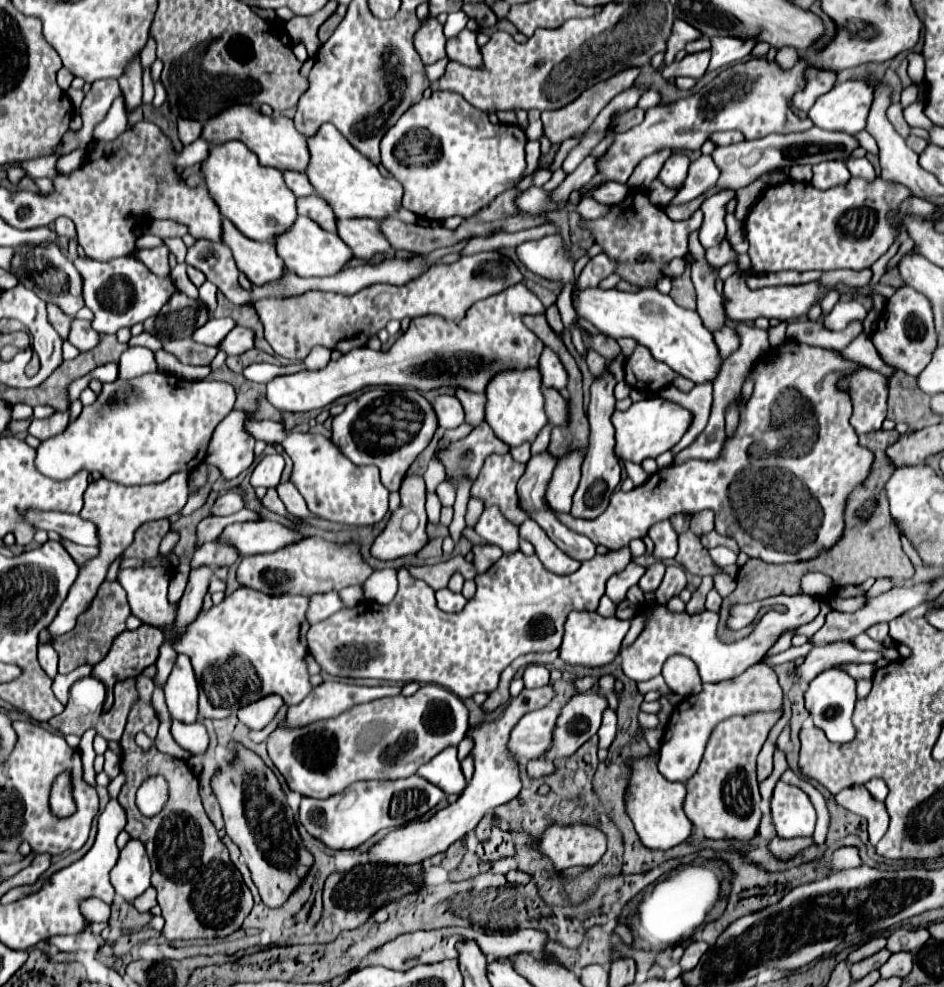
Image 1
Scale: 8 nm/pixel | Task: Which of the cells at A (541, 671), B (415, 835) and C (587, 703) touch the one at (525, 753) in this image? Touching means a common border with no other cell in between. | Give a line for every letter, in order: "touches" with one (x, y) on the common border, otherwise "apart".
A: apart
B: touches (519, 720)
C: touches (551, 734)

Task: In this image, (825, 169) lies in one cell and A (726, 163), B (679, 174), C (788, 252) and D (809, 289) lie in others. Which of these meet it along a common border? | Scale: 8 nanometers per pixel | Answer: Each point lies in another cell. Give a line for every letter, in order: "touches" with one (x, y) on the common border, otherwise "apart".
A: touches (828, 159)
B: apart
C: touches (828, 188)
D: apart

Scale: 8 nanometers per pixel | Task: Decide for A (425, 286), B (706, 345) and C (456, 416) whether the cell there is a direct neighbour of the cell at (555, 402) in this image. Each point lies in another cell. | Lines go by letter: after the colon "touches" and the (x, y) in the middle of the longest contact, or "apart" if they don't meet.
A: apart
B: apart
C: apart

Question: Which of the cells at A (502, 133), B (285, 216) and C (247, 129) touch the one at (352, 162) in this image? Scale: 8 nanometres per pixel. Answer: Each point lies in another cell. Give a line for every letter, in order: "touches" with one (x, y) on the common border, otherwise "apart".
A: touches (401, 187)
B: apart
C: touches (308, 154)

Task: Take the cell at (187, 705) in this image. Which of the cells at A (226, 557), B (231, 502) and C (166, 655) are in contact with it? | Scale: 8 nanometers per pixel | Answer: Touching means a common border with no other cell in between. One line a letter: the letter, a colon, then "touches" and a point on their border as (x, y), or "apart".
A: apart
B: apart
C: touches (170, 669)

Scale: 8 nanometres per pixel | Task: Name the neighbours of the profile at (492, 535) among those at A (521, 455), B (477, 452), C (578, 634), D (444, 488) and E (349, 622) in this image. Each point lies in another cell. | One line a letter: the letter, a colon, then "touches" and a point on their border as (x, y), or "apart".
A: apart
B: apart
C: apart
D: apart
E: touches (511, 552)

